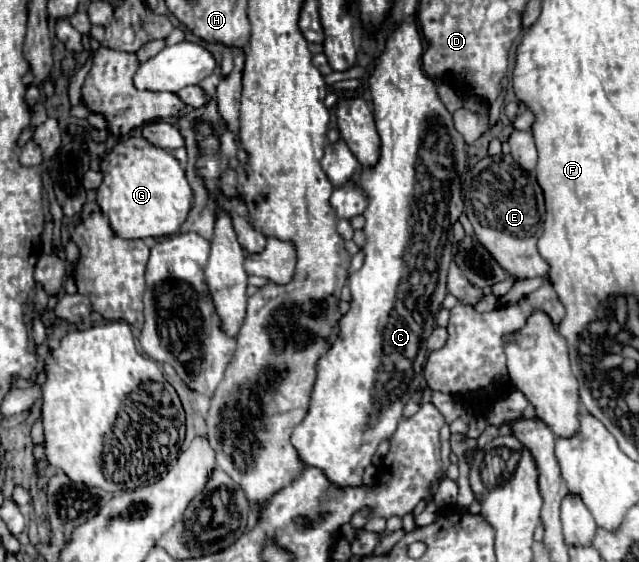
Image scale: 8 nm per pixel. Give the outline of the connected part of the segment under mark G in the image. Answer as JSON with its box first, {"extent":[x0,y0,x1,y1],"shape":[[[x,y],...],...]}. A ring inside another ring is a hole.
{"extent":[97,137,193,239],"shape":[[[129,137],[113,147],[101,171],[105,179],[97,189],[97,203],[123,239],[173,235],[185,223],[193,205],[193,189],[181,163],[169,151],[151,145],[145,137]]]}

